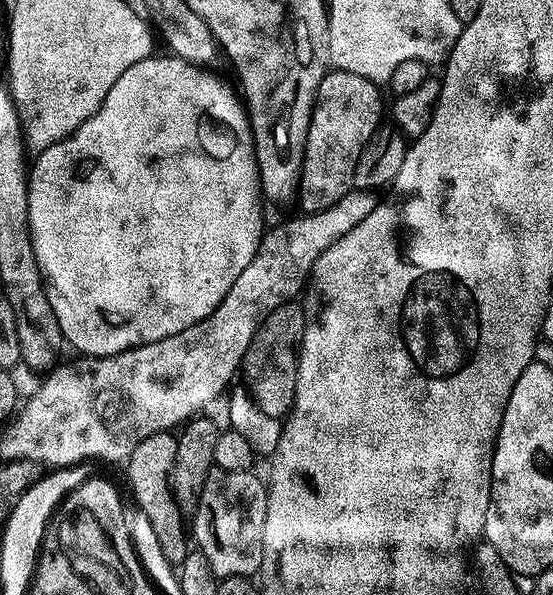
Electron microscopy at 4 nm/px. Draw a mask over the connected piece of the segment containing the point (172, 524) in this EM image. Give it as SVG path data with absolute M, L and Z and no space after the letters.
M170 431L148 435L148 439L136 443L136 451L132 451L132 455L124 465L126 477L130 480L130 493L138 504L137 512L148 517L153 530L156 531L157 541L160 542L165 558L174 567L182 562L184 555L192 548L188 540L187 518L176 503L174 490L170 487L170 472L176 463L177 442L177 436Z

